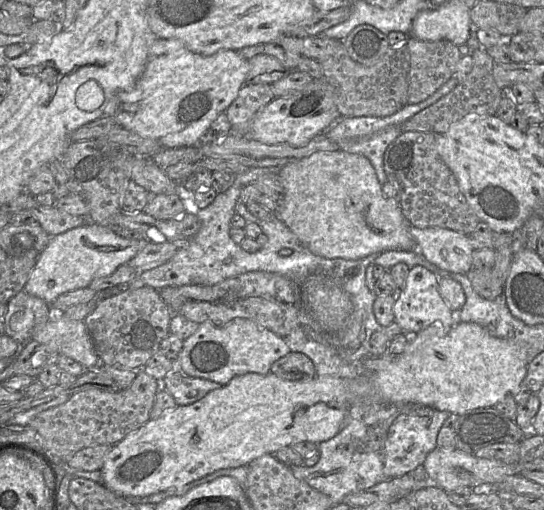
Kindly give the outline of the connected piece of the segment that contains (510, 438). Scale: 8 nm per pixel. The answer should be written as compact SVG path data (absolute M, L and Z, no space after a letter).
M496 407L476 408L465 414L459 415L456 425L456 448L469 455L474 455L478 450L496 443L519 443L524 439L522 429L506 417Z

